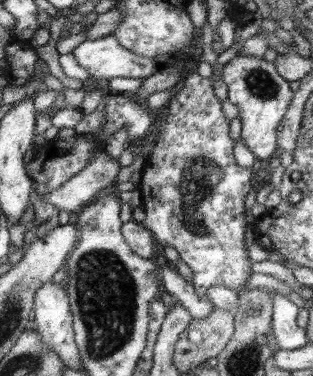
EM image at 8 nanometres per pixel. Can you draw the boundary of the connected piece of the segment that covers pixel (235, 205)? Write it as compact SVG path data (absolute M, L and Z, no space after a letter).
M188 71L185 73L183 80L177 85L175 88L176 94L171 97L169 100L169 114L165 116L165 124L161 124L161 129L158 134L159 139L157 141L157 145L155 145L155 149L153 152L145 159L144 167L142 168L140 183L138 185L138 191L141 194L141 205L143 210L145 210L145 220L142 222L142 225L150 230L157 242L160 242L164 247L173 246L181 259L185 264L191 267L193 271L193 282L191 283L191 287L199 294L199 296L203 296L207 294L207 290L211 289L213 286L223 286L229 288L230 290L239 292L246 292L243 290L247 281L249 281L249 277L252 274L252 263L249 256L249 252L247 248L245 248L245 228L250 224L245 221L245 196L249 194L249 191L253 188L253 175L254 169L252 167L243 168L239 167L237 163L235 163L235 159L233 158L233 147L234 142L229 138L229 122L227 122L227 118L223 116L223 112L221 112L221 102L217 100L217 96L213 94L213 86L211 86L213 82L211 82L211 77L203 77L199 75L196 71Z

